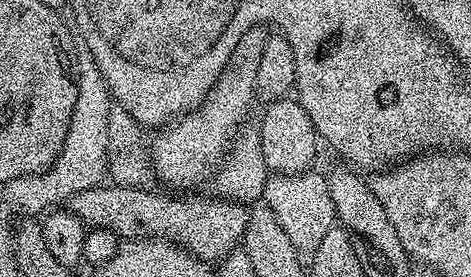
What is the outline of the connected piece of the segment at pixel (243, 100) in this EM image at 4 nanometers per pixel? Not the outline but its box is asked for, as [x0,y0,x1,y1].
[152,26,268,186]

